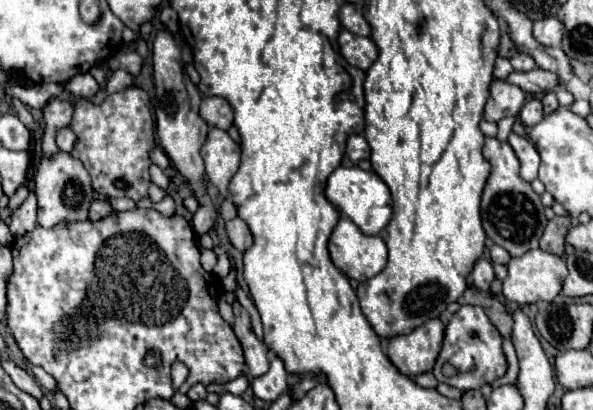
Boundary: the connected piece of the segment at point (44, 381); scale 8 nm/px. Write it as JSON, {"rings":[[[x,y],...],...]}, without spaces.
{"rings":[[[32,367],[32,371],[34,371],[34,377],[39,385],[48,393],[56,393],[56,381],[54,381],[54,377],[50,377],[50,374],[46,373],[44,369],[40,369],[40,367]]]}

